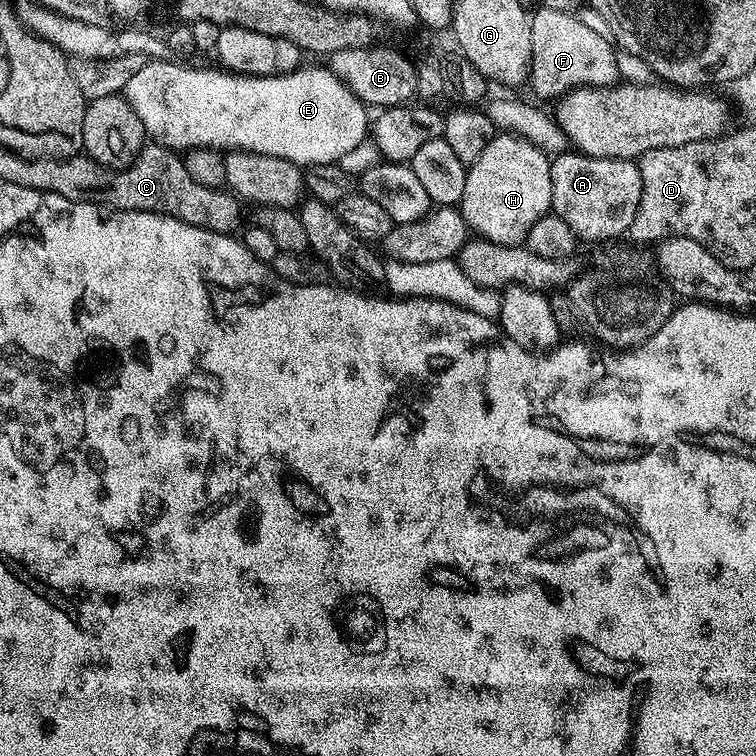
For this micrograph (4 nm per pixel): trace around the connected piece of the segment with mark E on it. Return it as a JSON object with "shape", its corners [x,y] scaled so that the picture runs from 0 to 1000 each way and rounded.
{"shape":[[[192,82],[188,93],[167,108],[163,126],[177,140],[177,151],[188,156],[188,167],[197,181],[204,183],[205,189],[216,190],[218,196],[229,198],[247,198],[251,196],[290,196],[292,198],[316,198],[320,201],[340,201],[341,204],[357,204],[362,209],[378,209],[384,214],[398,220],[415,217],[443,218],[450,210],[464,208],[468,193],[474,193],[488,179],[487,148],[488,144],[467,124],[463,118],[446,103],[443,94],[434,90],[403,90],[396,87],[386,95],[361,101],[328,101],[313,99],[303,93],[286,90],[247,90],[239,82]]]}

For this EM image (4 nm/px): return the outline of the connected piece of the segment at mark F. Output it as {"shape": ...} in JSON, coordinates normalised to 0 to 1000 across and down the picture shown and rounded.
{"shape":[[[710,11],[701,21],[704,82],[698,106],[712,126],[739,130],[758,116],[802,116],[816,110],[816,70],[810,70],[811,60],[804,60],[792,41],[772,33],[763,20],[745,11]]]}

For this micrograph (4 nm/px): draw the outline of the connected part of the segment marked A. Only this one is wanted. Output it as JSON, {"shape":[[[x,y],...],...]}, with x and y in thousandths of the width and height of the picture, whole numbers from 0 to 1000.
{"shape":[[[761,198],[742,200],[731,205],[729,213],[729,279],[738,288],[743,288],[743,294],[749,294],[754,304],[759,304],[763,319],[810,320],[824,313],[839,294],[839,283],[844,283],[849,262],[845,216],[841,212],[774,206]]]}

